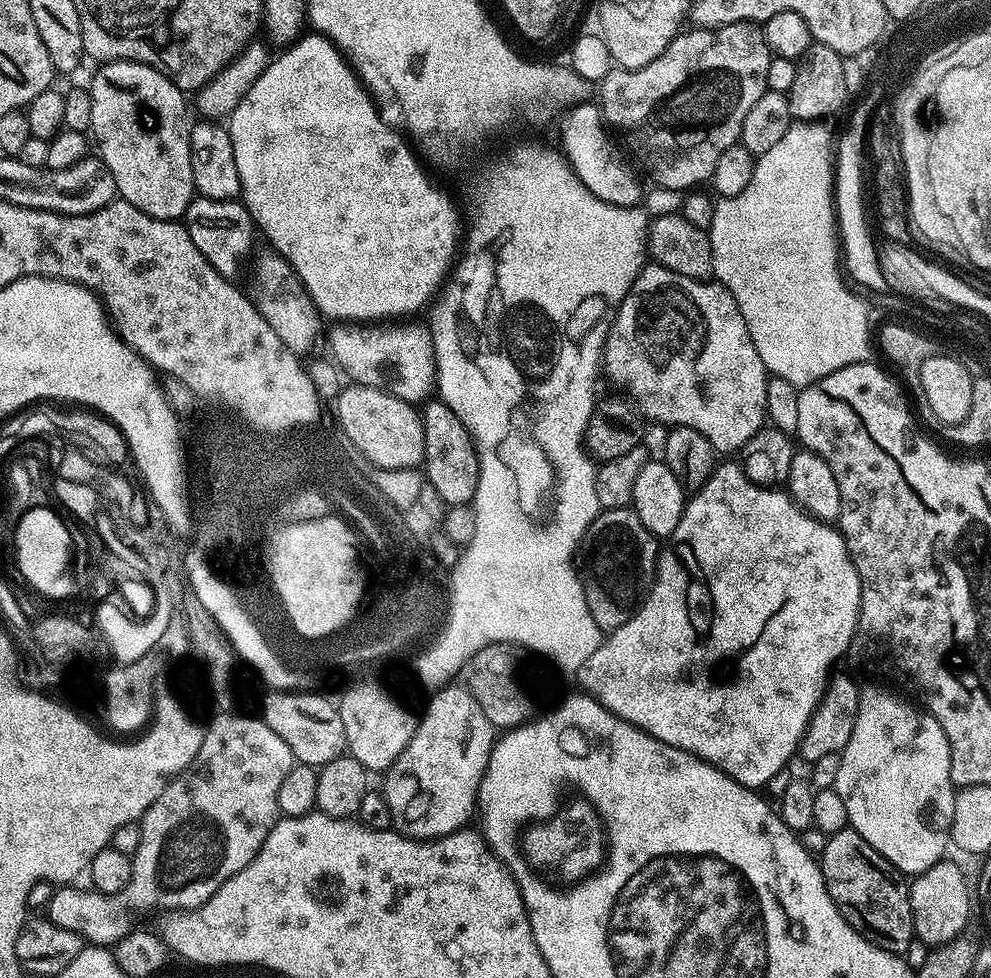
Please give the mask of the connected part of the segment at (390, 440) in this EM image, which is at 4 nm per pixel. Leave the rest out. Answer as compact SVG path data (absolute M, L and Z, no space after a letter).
M355 382L347 385L340 392L336 400L336 416L340 419L339 431L350 438L354 446L360 451L374 468L413 468L424 458L424 421L421 413L402 398L381 388L368 388L364 384Z

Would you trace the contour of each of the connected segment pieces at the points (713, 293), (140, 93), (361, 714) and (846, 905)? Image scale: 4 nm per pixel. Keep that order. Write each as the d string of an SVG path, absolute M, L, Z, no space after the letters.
M649 263L638 274L634 286L630 286L626 298L620 303L616 320L612 324L612 329L608 331L608 338L604 343L602 368L606 376L608 372L609 378L614 383L628 384L633 392L633 394L631 393L633 397L648 396L646 416L649 421L657 420L658 423L664 424L663 426L698 430L698 434L705 436L710 442L710 446L720 454L724 454L724 452L739 453L744 445L750 442L761 428L765 427L768 420L766 386L768 385L769 373L764 367L762 358L758 358L758 350L754 350L754 342L750 338L748 327L742 318L742 310L738 310L738 302L734 302L732 295L719 282L686 278L682 274L674 274L674 270L666 270L661 264Z
M114 60L101 63L97 68L100 69L93 74L90 83L93 102L90 132L96 135L96 144L100 147L99 159L110 170L119 199L130 202L130 206L159 220L179 221L197 195L194 170L190 166L189 129L186 124L184 128L185 93L149 64L138 64L134 60Z
M384 686L360 687L352 689L345 696L344 705L340 709L342 727L346 730L347 755L353 756L369 773L383 773L392 767L392 763L400 757L402 750L414 738L418 723L417 713L412 713L404 704L399 704Z
M851 826L840 832L833 832L827 837L824 844L824 853L819 853L818 863L824 875L824 885L830 894L830 898L838 906L838 910L854 926L856 932L860 932L878 947L888 952L904 954L914 939L912 931L912 911L910 910L910 884L905 873L899 872L891 862L882 858L866 838L862 838Z

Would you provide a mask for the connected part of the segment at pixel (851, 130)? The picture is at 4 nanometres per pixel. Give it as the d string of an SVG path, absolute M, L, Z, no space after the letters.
M856 124L847 128L838 144L838 160L834 164L834 207L837 211L837 225L840 235L842 250L846 252L847 260L844 261L845 271L851 278L868 287L872 292L889 291L880 264L879 249L868 230L862 198L858 195L860 190L860 174L862 172L862 154L866 152L867 127Z

